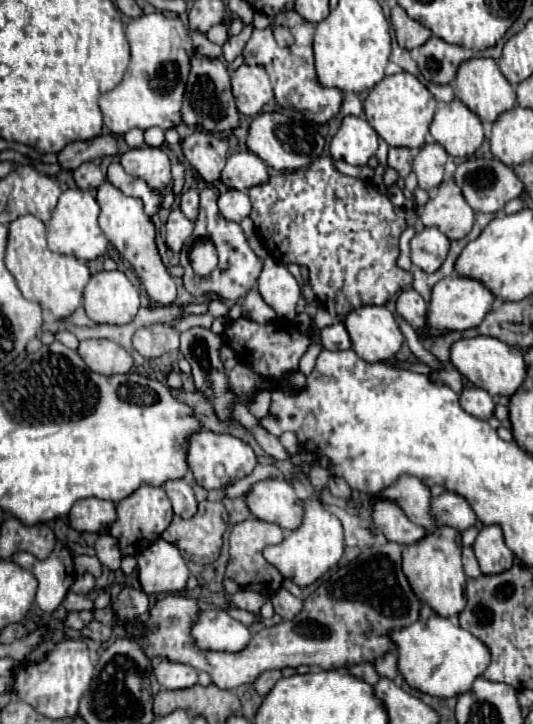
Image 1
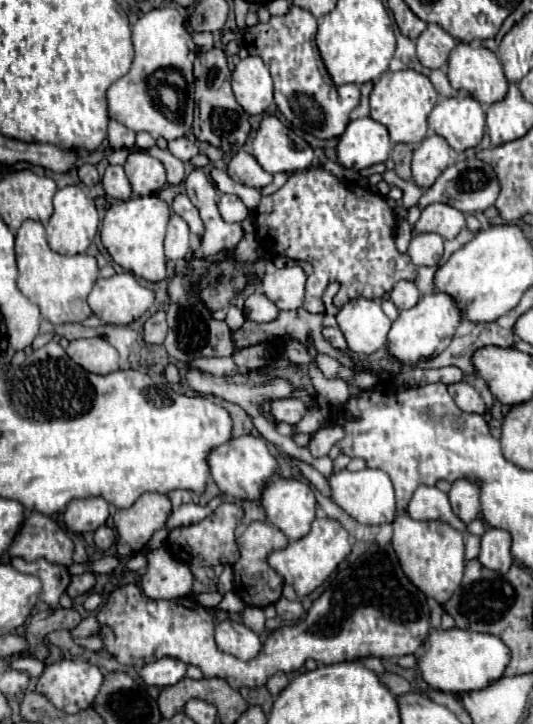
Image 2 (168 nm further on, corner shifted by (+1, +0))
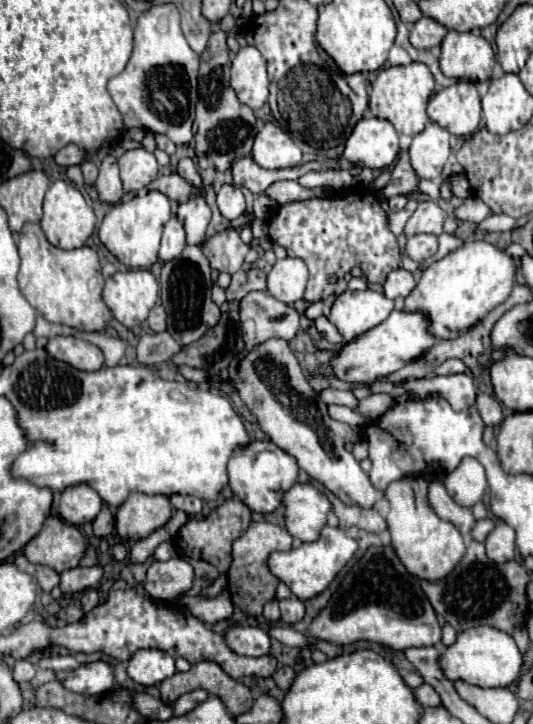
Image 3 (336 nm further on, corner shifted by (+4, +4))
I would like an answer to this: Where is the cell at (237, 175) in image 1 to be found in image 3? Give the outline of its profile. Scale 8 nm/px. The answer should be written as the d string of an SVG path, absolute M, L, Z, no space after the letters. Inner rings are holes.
M248 155L242 159L236 159L232 163L232 175L234 175L234 185L236 187L246 187L254 195L260 195L272 181L276 179L298 180L298 177L306 174L307 171L325 171L338 168L338 161L328 159L324 162L311 161L294 168L268 170L256 165L256 161Z

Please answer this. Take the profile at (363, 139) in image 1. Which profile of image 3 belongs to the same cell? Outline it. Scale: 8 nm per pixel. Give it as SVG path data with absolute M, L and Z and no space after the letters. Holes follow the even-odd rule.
M364 117L356 123L352 135L348 137L344 157L354 165L362 163L360 167L380 171L396 161L398 151L398 133L392 123L376 117Z

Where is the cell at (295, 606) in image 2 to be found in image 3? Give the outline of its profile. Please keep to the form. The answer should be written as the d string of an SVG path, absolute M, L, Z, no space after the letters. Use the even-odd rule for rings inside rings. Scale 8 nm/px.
M290 597L290 599L282 599L280 603L280 613L282 613L282 621L292 625L296 621L300 621L304 617L304 603L298 597Z

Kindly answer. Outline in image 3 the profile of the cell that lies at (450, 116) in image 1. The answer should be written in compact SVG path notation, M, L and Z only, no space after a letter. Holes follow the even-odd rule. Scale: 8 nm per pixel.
M458 81L452 87L440 89L428 103L428 117L450 131L456 137L468 137L480 127L482 119L482 109L480 109L480 95L476 91L476 85L470 81Z

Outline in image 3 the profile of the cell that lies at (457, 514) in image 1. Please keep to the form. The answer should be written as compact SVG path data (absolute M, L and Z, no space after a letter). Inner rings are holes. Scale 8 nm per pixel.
M464 457L464 461L444 477L444 485L448 489L448 495L462 507L474 507L478 501L482 501L488 481L484 467L472 459Z

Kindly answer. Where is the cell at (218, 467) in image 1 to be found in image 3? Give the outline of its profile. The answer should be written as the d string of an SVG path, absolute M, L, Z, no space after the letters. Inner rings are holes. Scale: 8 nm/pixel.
M252 441L234 449L228 461L228 483L232 493L244 501L252 511L270 513L282 505L282 493L298 481L296 459L284 453L272 441Z

